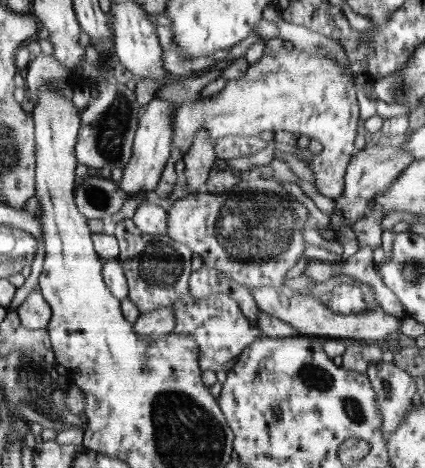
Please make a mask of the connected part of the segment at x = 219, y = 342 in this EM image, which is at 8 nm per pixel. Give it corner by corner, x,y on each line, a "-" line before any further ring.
185,293
173,306
176,311
178,336
192,336
200,345
200,368
206,371
228,372
239,362
239,357
252,343
263,336
258,325
252,325
240,311
239,304
224,293
210,293
208,298
192,298

